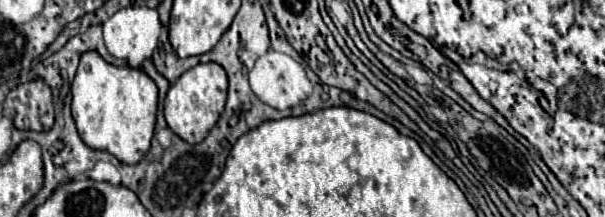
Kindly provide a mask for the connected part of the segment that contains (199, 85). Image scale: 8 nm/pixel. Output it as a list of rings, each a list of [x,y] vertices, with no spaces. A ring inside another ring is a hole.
[[[216,62],[198,64],[190,70],[186,70],[170,86],[170,90],[166,94],[166,100],[164,100],[164,116],[166,116],[168,128],[190,144],[202,142],[206,138],[206,134],[210,132],[210,128],[216,124],[222,110],[224,110],[226,90],[228,90],[226,72]]]

